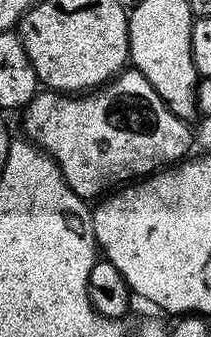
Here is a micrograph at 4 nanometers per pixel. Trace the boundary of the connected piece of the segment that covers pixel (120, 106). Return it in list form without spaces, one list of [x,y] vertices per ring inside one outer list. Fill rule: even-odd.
[[[132,67],[122,71],[104,87],[96,88],[95,93],[38,90],[29,106],[24,108],[23,115],[25,115],[24,138],[40,147],[56,161],[66,185],[79,198],[86,201],[96,200],[110,189],[120,188],[130,181],[144,179],[166,167],[172,167],[190,154],[190,124],[175,113],[171,113],[163,97],[159,97],[159,93],[151,89],[151,83]]]

